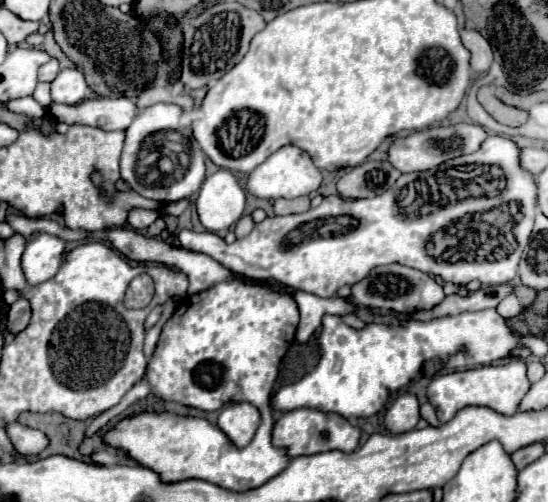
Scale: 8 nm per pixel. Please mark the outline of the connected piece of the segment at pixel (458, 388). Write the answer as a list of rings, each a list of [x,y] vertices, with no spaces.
[[[512,359],[508,365],[488,365],[488,367],[476,367],[468,371],[440,375],[428,385],[428,401],[436,409],[438,421],[448,423],[456,415],[456,411],[468,405],[482,405],[502,415],[514,415],[528,389],[530,389],[530,381],[526,377],[526,363],[520,359]]]

